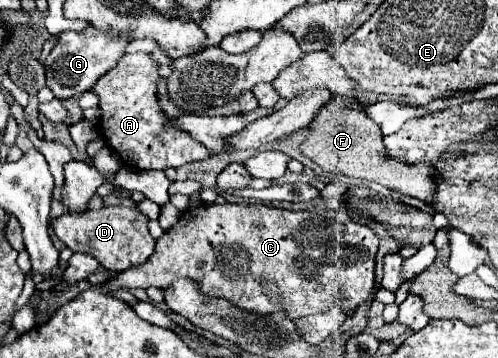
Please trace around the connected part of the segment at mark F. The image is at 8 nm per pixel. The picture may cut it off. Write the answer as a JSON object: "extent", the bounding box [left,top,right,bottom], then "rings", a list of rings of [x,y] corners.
{"extent":[300,95,434,201],"rings":[[[332,95],[332,99],[322,105],[322,109],[316,113],[316,117],[308,125],[308,137],[300,143],[300,151],[324,171],[368,179],[388,187],[390,191],[398,191],[402,195],[410,195],[420,201],[426,201],[426,197],[430,197],[430,193],[434,191],[434,181],[430,183],[430,167],[406,165],[406,163],[388,159],[384,155],[380,127],[372,119],[368,119],[366,113],[358,107],[358,101],[348,95],[344,97]]]}

